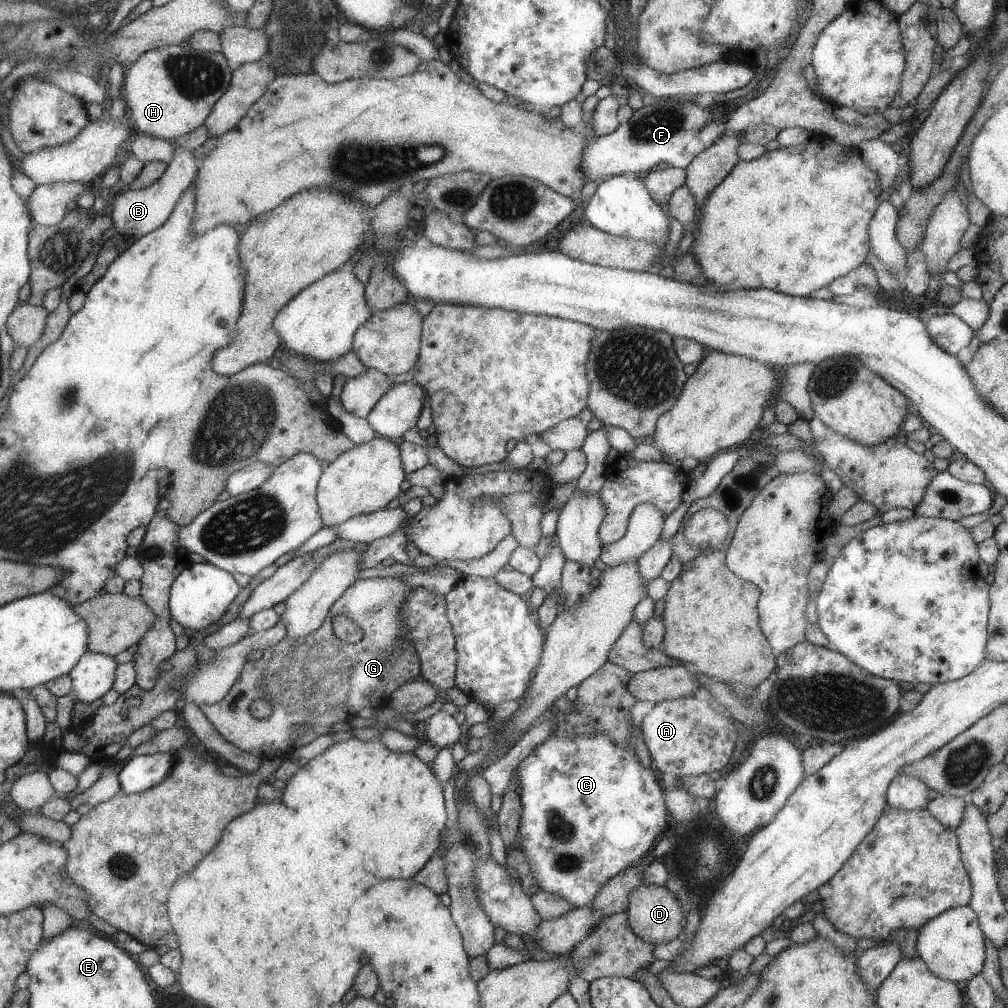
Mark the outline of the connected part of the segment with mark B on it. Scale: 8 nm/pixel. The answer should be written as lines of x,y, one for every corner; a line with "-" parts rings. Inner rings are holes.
175,144
174,148
173,158
171,158
165,172
151,186
141,188
141,190
128,189
117,197
115,210
112,214
114,228
117,233
128,234
138,239
140,236
161,226
171,214
171,210
177,204
177,200
181,198
185,188
196,177
198,164
195,162
193,151
185,150
183,146

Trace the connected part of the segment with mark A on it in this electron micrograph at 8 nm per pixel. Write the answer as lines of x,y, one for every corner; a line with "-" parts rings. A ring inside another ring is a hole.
695,697
662,700
656,702
642,718
639,725
642,740
653,766
664,779
679,779
697,774
711,775
729,762
737,732
727,718
713,712
710,702

